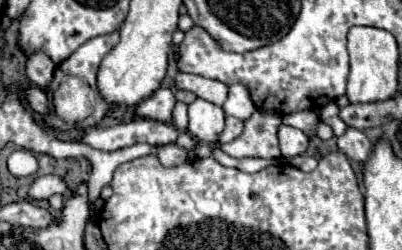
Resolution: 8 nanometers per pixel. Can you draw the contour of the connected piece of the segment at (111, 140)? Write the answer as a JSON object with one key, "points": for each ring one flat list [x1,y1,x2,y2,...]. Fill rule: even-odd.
{"points":[[130,120,116,124,112,128,86,128,82,134,82,142,98,148,102,152,112,152,112,150,122,150,126,146,132,146,136,142,146,142,146,144,172,144,178,138,178,130,174,124,158,122,158,120]]}

